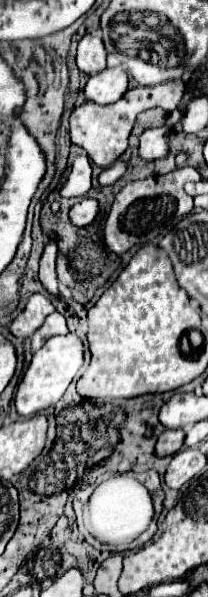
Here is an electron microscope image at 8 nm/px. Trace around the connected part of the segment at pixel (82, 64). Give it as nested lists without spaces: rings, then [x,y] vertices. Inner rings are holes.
[[[85,35],[77,47],[77,67],[81,73],[93,75],[103,71],[107,65],[107,53],[99,35]]]

